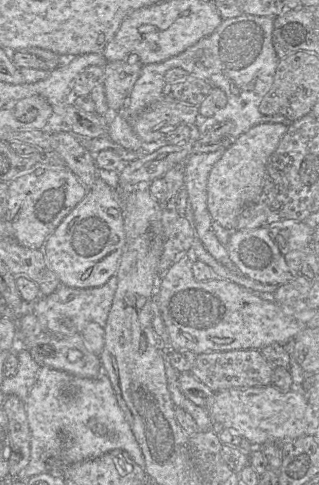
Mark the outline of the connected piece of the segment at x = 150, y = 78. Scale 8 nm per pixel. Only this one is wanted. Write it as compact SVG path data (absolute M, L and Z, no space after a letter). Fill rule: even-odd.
M168 63L154 67L147 64L142 67L127 101L127 108L122 112L126 120L135 117L139 111L163 96L162 91L166 84L164 75L171 68L174 67L168 66Z

